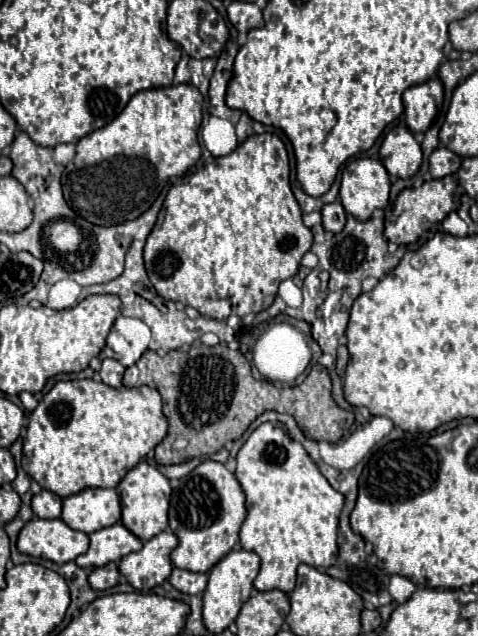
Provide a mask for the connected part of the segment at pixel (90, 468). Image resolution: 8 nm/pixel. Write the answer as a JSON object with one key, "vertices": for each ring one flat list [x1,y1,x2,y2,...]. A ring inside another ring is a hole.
{"vertices":[[95,380,57,382,29,416,23,438,23,470,41,488,65,498,85,488,115,488,121,478,167,434,155,388,111,388]]}

